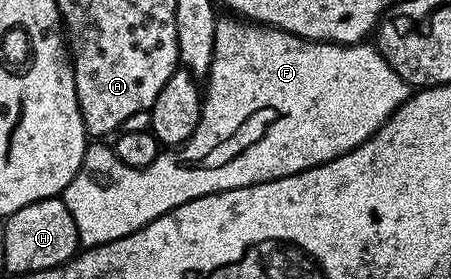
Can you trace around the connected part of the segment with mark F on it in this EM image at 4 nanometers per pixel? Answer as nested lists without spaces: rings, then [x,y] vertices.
[[[237,16],[218,17],[217,27],[215,28],[215,52],[213,53],[213,63],[209,69],[207,81],[203,86],[199,124],[195,128],[195,132],[186,140],[184,146],[158,153],[157,158],[151,160],[151,164],[147,164],[147,168],[136,170],[127,164],[123,164],[119,160],[119,156],[115,156],[112,145],[86,145],[85,155],[79,164],[79,172],[75,172],[71,184],[67,184],[67,188],[63,191],[63,200],[67,204],[67,212],[71,212],[71,220],[75,220],[78,243],[85,248],[107,244],[111,240],[131,236],[131,232],[151,224],[151,220],[187,204],[199,196],[207,196],[231,188],[243,188],[267,180],[279,180],[283,176],[291,176],[295,172],[303,172],[307,168],[315,168],[319,164],[335,160],[339,156],[351,152],[359,144],[366,142],[408,100],[410,93],[409,83],[403,80],[403,76],[399,76],[395,72],[395,68],[391,68],[391,64],[387,64],[387,60],[378,52],[376,45],[341,46],[337,42],[309,42],[305,38],[295,36],[286,30],[276,30],[274,26],[262,26],[256,22],[242,20]]]

